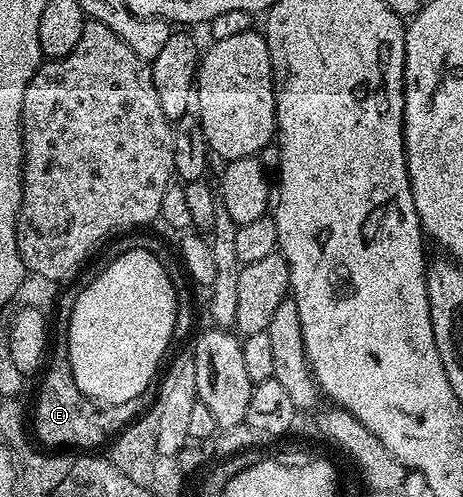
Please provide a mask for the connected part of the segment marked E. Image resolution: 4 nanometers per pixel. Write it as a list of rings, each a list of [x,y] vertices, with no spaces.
[[[70,284],[59,293],[56,301],[54,318],[52,314],[52,353],[41,371],[42,383],[38,386],[38,399],[34,402],[34,434],[46,448],[70,448],[79,446],[79,451],[90,452],[93,446],[105,447],[115,436],[122,433],[131,422],[147,413],[146,406],[155,403],[156,394],[153,389],[146,390],[140,398],[133,398],[124,404],[103,404],[84,396],[80,388],[76,388],[76,380],[72,376],[72,364],[68,356],[68,324],[72,316],[72,308],[80,296],[82,286]]]

